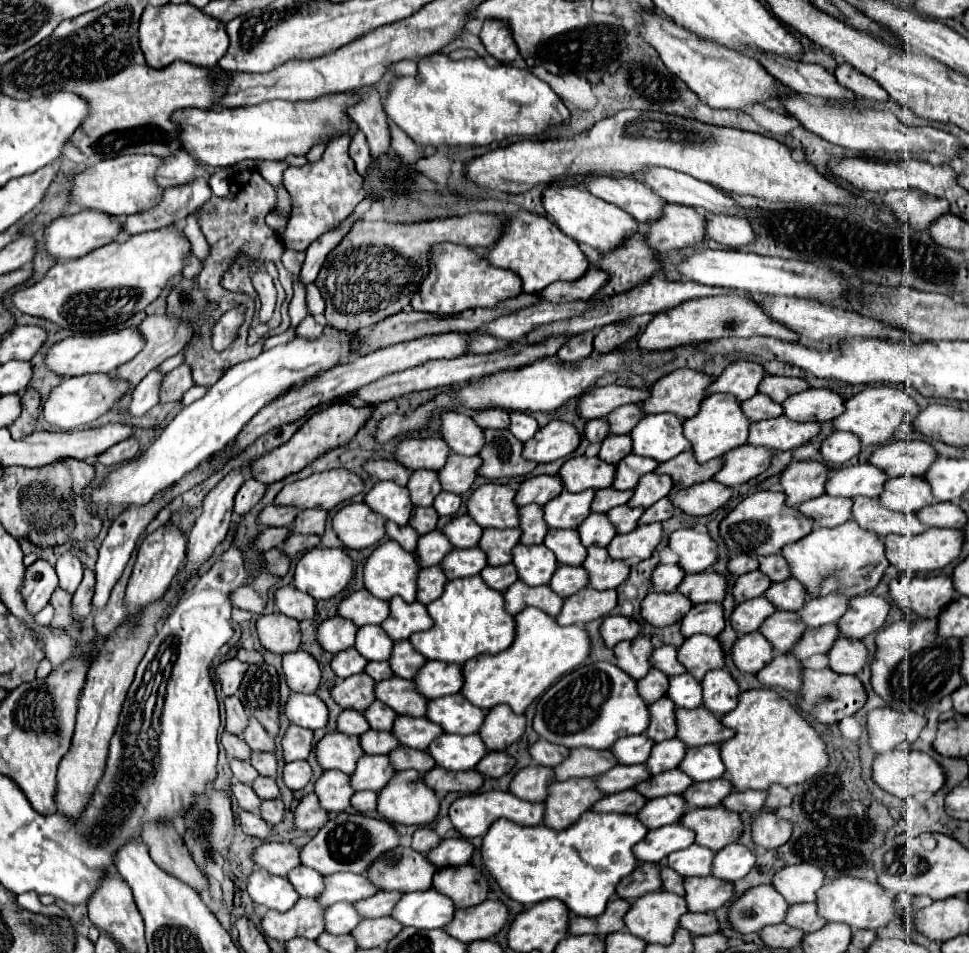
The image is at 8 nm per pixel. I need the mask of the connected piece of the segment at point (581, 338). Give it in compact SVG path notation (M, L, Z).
M582 332L572 336L560 350L558 350L558 358L562 362L578 362L584 360L586 356L592 356L594 352L594 332Z

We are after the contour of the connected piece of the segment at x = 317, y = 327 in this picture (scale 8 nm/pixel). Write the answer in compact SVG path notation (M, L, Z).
M306 316L306 318L300 322L300 326L296 328L296 336L306 338L306 340L316 340L316 338L322 336L322 328L324 328L324 326L322 326L314 316Z

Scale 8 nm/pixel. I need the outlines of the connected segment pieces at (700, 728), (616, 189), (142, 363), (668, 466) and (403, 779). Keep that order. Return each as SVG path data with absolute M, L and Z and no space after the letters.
M698 706L694 710L676 708L676 716L678 716L678 738L688 746L722 744L734 738L736 734L732 728L726 728L722 720L704 706Z
M586 176L584 190L592 192L594 196L622 208L630 216L634 216L638 222L650 222L660 218L660 212L664 208L664 200L650 192L644 184L640 184L636 178L624 176L624 178L612 178L612 176Z
M152 314L152 316L148 316L148 318L138 326L138 330L140 330L144 342L146 342L144 348L142 348L142 352L140 352L138 356L134 356L130 362L126 362L126 364L122 364L122 366L118 366L118 368L114 370L114 376L116 376L118 380L126 380L126 382L130 384L130 392L126 392L126 394L120 398L120 402L116 404L116 410L118 410L120 414L126 414L126 412L128 412L128 406L130 406L130 400L132 400L132 390L138 386L138 382L140 382L150 370L154 370L156 366L160 366L166 358L178 354L178 352L184 348L184 344L190 340L190 324L184 322L184 320L174 320L174 316L166 316L166 314Z
M686 450L686 452L682 452L682 456L676 456L674 460L660 464L656 468L656 472L672 476L676 488L690 488L698 482L710 480L722 466L724 466L724 458L714 458L706 464L698 464L694 458L694 452Z
M402 770L396 772L394 780L380 790L376 810L392 824L426 826L436 818L440 800L436 798L434 790L426 786L422 772Z

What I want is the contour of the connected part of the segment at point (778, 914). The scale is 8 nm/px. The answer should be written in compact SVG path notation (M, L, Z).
M774 886L750 888L744 896L732 902L728 910L728 920L734 930L748 934L760 932L764 926L780 924L786 918L790 904Z

